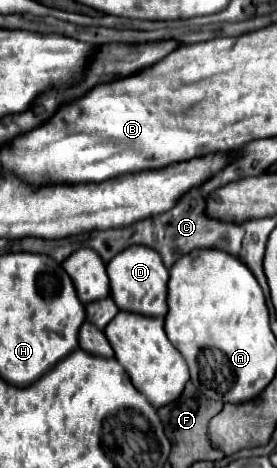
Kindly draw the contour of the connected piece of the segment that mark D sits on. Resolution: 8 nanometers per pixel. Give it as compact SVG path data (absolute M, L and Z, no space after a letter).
M131 245L125 251L117 253L117 257L107 263L107 269L111 279L111 297L117 301L119 309L151 317L163 317L167 313L169 271L165 269L161 255L155 249L149 249L145 245Z

